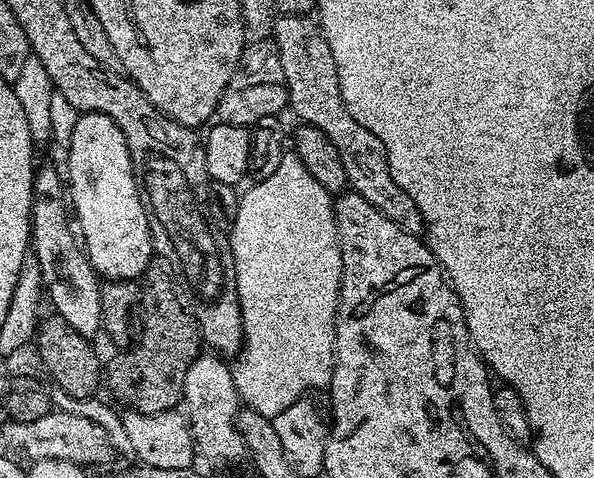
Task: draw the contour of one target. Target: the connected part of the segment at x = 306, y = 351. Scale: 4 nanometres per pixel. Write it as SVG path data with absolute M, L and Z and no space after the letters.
M289 156L271 176L254 181L253 187L240 195L235 220L227 234L245 333L241 352L231 366L237 397L248 409L270 420L304 399L310 393L308 390L324 391L333 375L333 339L341 296L341 255L335 252L335 227L327 220L327 191L316 184L301 186L301 178L300 160Z

